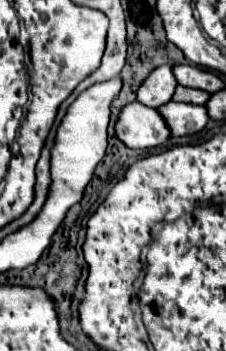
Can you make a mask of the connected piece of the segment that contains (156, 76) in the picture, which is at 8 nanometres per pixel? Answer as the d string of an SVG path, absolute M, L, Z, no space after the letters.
M160 65L156 67L148 79L140 85L138 89L138 101L148 105L148 107L162 107L168 101L172 101L174 91L178 87L178 81L172 73L170 65Z

